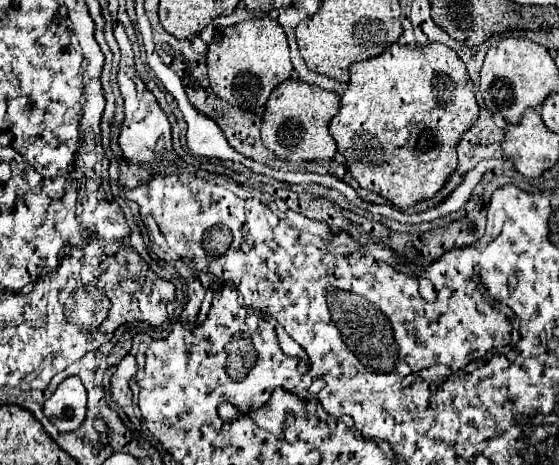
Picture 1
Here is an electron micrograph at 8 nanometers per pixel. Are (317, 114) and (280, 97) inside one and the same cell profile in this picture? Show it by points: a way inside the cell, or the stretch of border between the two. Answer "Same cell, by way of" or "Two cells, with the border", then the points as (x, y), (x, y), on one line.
Same cell, by way of (298, 110)

